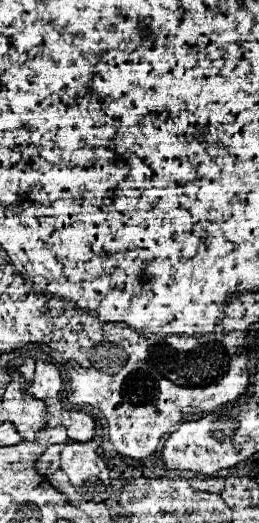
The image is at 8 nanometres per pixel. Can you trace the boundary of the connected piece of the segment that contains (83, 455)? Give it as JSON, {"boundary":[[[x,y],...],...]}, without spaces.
{"boundary":[[[66,442],[60,454],[60,468],[84,500],[106,502],[112,496],[108,468],[96,450],[86,442]]]}

